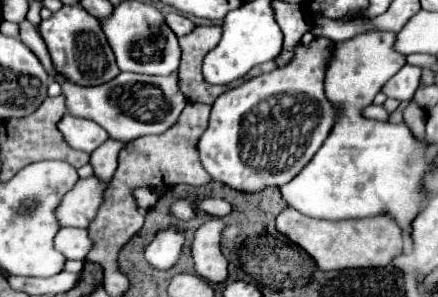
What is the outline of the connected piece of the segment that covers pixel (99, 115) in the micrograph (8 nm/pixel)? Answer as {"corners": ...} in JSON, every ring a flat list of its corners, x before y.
{"corners":[[27,20,21,22,19,26,21,26,19,40,35,52,35,56,41,60,41,64,45,66,49,76,61,84,63,94,67,98,67,110,73,116,89,118,89,120,97,122,101,128,107,130,109,138,113,138,113,140,131,142,133,138,139,138,145,134,163,134,167,128,171,128,177,122,181,110,187,104,185,96,179,90,179,74,177,72,173,72,169,76,145,76,145,74,121,72,115,80,111,80,103,86,95,86,95,88,81,88,75,84,69,84,65,78,61,78,53,72,51,56,47,52,43,38,39,36,37,28]]}

